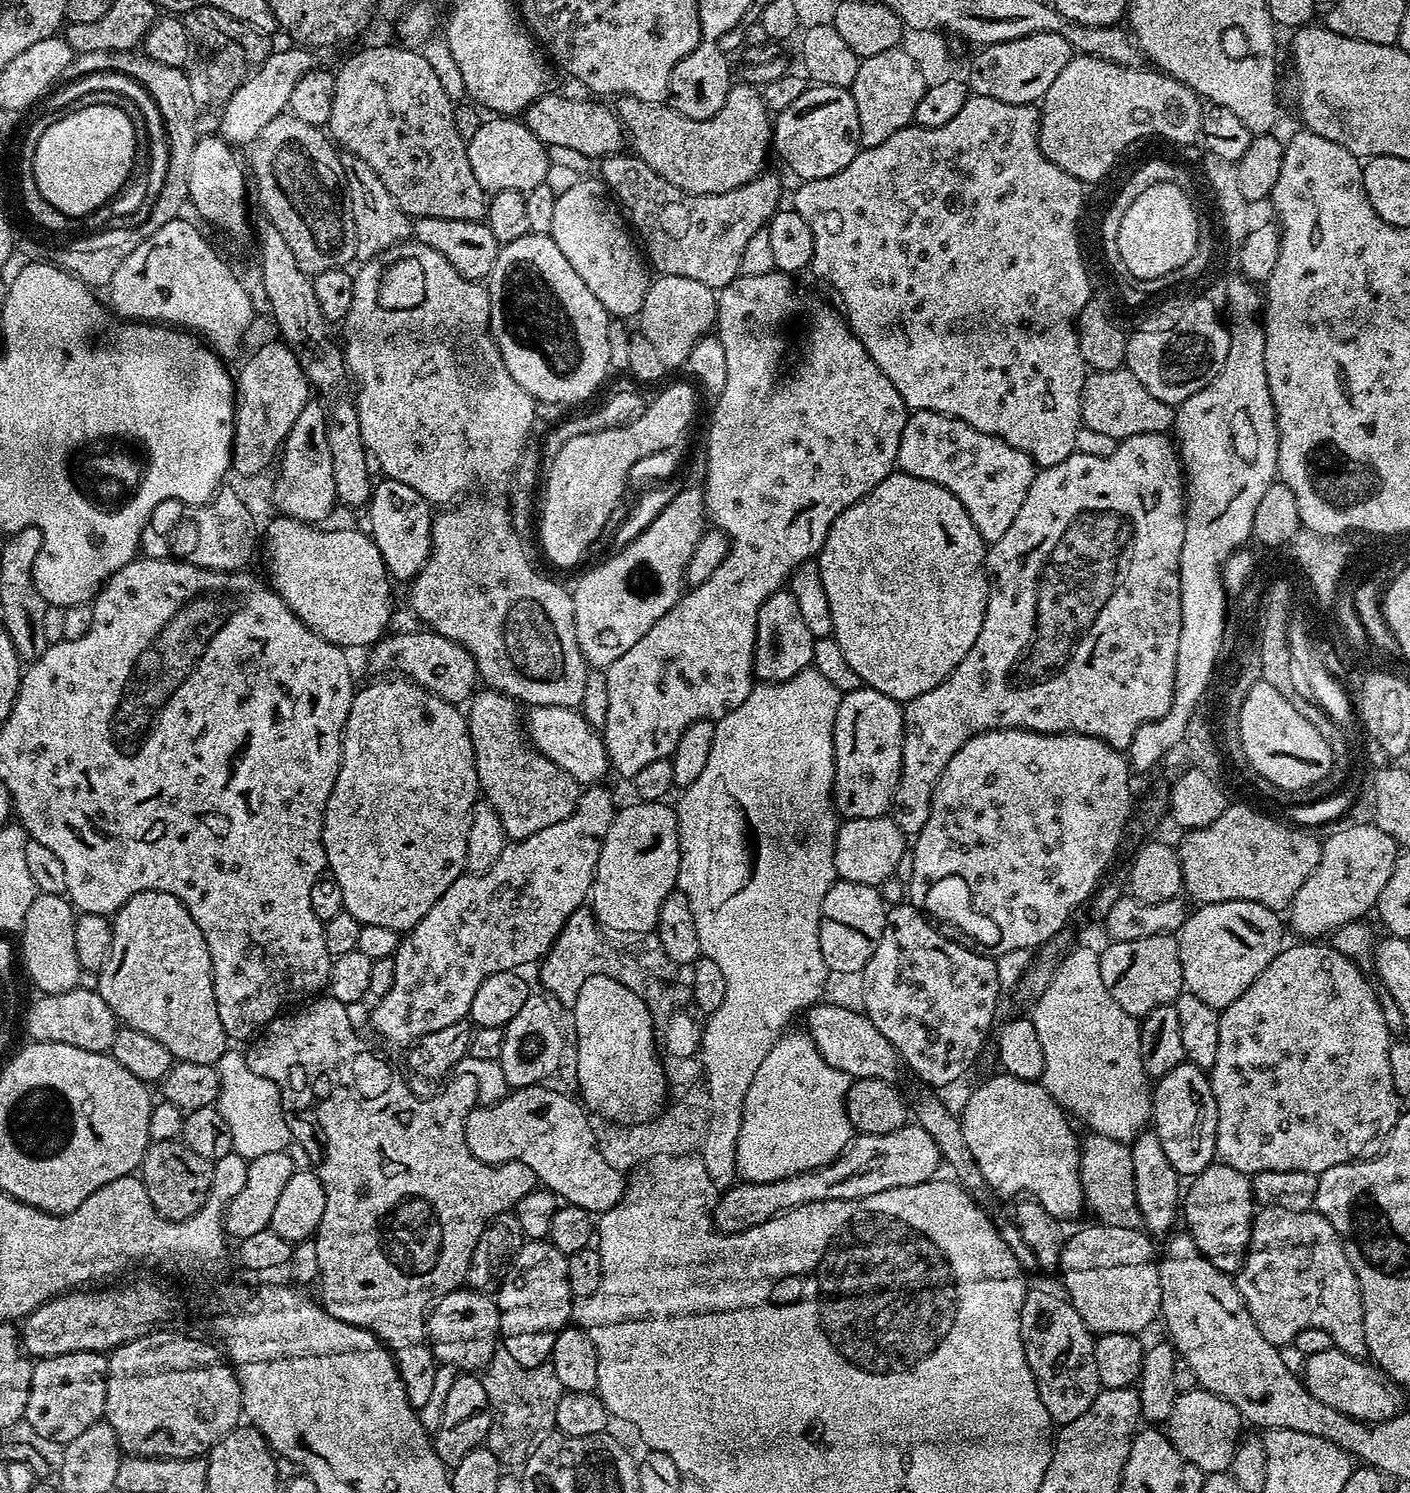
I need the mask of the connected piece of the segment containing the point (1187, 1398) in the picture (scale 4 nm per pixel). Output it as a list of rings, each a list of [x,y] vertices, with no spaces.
[[[1198,1386],[1177,1395],[1174,1410],[1170,1410],[1170,1418],[1166,1422],[1166,1435],[1174,1450],[1178,1450],[1186,1462],[1198,1466],[1200,1472],[1228,1472],[1242,1436],[1240,1424],[1240,1411],[1229,1400]]]

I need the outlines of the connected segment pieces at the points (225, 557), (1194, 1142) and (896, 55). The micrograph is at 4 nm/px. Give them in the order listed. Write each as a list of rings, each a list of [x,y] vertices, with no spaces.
[[[221,487],[208,503],[193,507],[192,516],[173,526],[172,533],[168,536],[168,548],[175,559],[199,568],[207,568],[210,572],[239,572],[247,569],[252,555],[255,552],[257,555],[258,552],[258,528],[256,532],[256,524],[252,521],[252,512],[248,509],[247,502],[234,489],[228,487]]]
[[[1185,1062],[1170,1074],[1159,1077],[1152,1088],[1151,1127],[1162,1142],[1162,1151],[1170,1158],[1170,1166],[1182,1178],[1193,1178],[1206,1170],[1216,1156],[1218,1110],[1209,1073],[1198,1065]]]
[[[900,47],[861,59],[858,78],[854,78],[850,89],[854,106],[858,106],[860,147],[878,146],[886,142],[890,134],[909,127],[914,121],[914,110],[918,110],[918,101],[922,99],[925,87],[922,72]]]

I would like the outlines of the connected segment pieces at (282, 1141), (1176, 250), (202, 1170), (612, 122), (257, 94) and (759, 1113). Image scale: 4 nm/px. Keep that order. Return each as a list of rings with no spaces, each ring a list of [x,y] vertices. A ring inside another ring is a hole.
[[[234,1048],[225,1049],[216,1069],[220,1080],[216,1107],[230,1129],[233,1151],[248,1161],[264,1154],[285,1151],[292,1141],[292,1128],[285,1120],[276,1084],[255,1074],[246,1065],[243,1053]]]
[[[1162,182],[1161,185],[1151,186],[1143,191],[1134,202],[1130,203],[1129,209],[1122,217],[1122,224],[1118,229],[1118,251],[1121,254],[1120,264],[1129,272],[1127,274],[1133,281],[1156,280],[1162,274],[1176,272],[1184,264],[1186,258],[1192,256],[1195,244],[1194,241],[1199,236],[1196,233],[1196,220],[1191,220],[1190,210],[1186,196],[1188,194],[1184,188],[1180,189],[1179,183]]]
[[[183,1139],[154,1140],[144,1152],[138,1179],[144,1183],[144,1189],[156,1213],[163,1220],[179,1222],[202,1210],[214,1182],[214,1164],[213,1161],[202,1158],[202,1154],[194,1154],[194,1150],[190,1150]]]
[[[549,94],[538,98],[522,113],[522,122],[531,130],[534,135],[546,146],[567,146],[570,150],[578,150],[578,154],[582,154],[586,158],[603,158],[606,156],[617,155],[621,151],[620,148],[625,147],[626,133],[623,124],[620,123],[619,116],[611,107],[608,108],[607,103],[601,102],[596,98],[588,98],[592,100],[571,100],[568,96],[556,96],[557,94]]]
[[[288,46],[285,52],[273,51],[268,59],[257,69],[248,80],[242,82],[227,101],[222,105],[219,113],[221,136],[225,142],[233,146],[251,146],[254,138],[258,138],[258,130],[270,122],[270,118],[281,115],[290,102],[290,94],[298,78],[306,74],[314,66],[313,53],[304,46]]]
[[[785,1031],[779,1042],[766,1054],[750,1090],[746,1090],[748,1120],[796,1120],[792,1128],[808,1132],[808,1148],[820,1152],[824,1164],[836,1159],[848,1147],[854,1129],[848,1120],[844,1102],[852,1085],[852,1076],[827,1064],[807,1031]]]

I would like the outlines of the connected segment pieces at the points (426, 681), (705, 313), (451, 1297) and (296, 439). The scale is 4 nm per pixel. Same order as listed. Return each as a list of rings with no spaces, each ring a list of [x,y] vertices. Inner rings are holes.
[[[424,630],[408,633],[392,632],[371,645],[371,652],[372,668],[376,674],[403,674],[418,686],[438,694],[438,698],[451,704],[463,705],[477,691],[478,677],[474,657],[462,644],[450,638],[442,638],[442,634],[437,632]],[[428,652],[432,655],[432,665],[429,668]]]
[[[657,275],[649,283],[646,298],[638,313],[638,328],[646,338],[650,338],[665,369],[683,369],[697,340],[713,331],[716,323],[716,297],[717,293],[713,289],[685,276]]]
[[[467,1286],[458,1287],[440,1297],[432,1305],[426,1319],[428,1321],[428,1342],[432,1345],[432,1352],[440,1364],[449,1364],[451,1368],[472,1374],[486,1367],[494,1350],[498,1347],[500,1308],[496,1305],[495,1299],[487,1292],[477,1292],[476,1289]]]
[[[309,399],[308,404],[302,406],[302,414],[294,418],[294,426],[290,426],[290,434],[284,439],[279,462],[280,477],[272,492],[272,500],[280,507],[279,511],[305,522],[327,521],[324,519],[331,514],[332,507],[337,507],[338,501],[332,470],[326,466],[326,408],[319,399]]]

